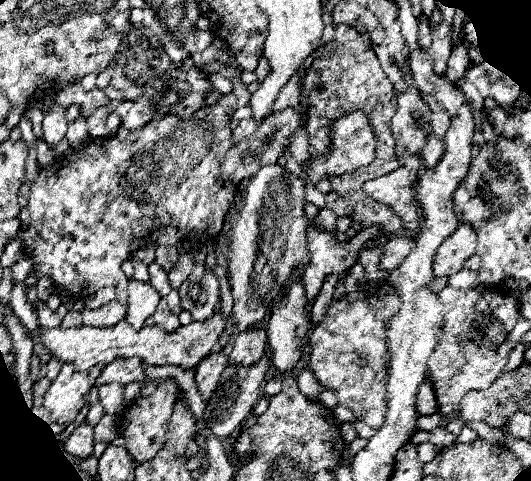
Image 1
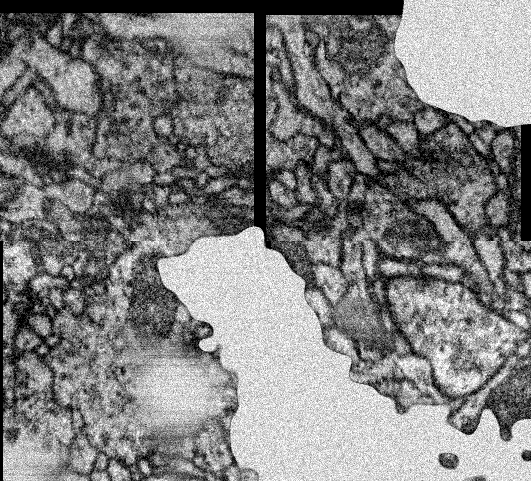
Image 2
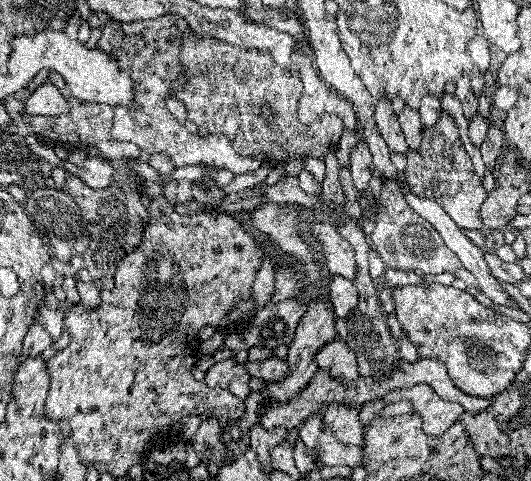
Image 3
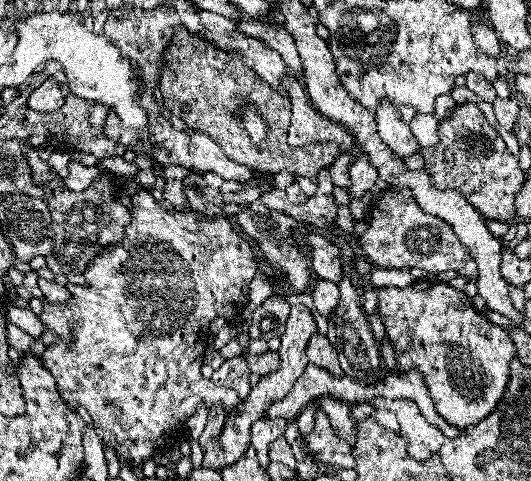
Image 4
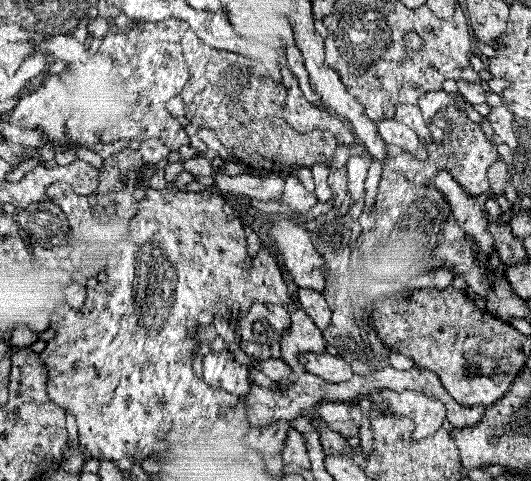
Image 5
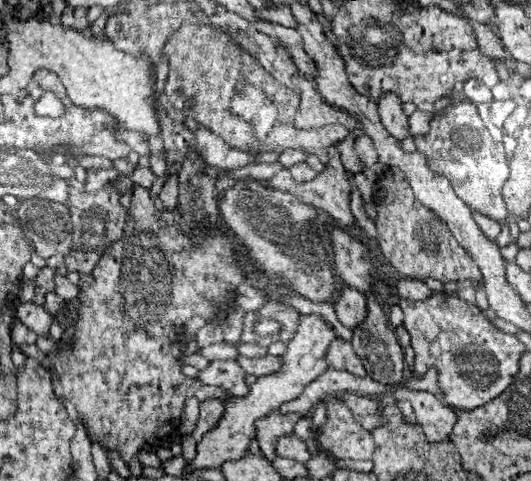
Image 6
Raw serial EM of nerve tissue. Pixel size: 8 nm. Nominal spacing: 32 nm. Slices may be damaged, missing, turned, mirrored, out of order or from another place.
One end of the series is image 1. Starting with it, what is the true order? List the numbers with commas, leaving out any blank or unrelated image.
1, 6, 4, 3, 2, 5

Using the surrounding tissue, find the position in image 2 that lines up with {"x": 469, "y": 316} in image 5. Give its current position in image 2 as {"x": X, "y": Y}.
{"x": 472, "y": 310}

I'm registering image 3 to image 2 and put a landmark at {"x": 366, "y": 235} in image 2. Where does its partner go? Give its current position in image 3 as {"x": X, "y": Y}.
{"x": 384, "y": 231}

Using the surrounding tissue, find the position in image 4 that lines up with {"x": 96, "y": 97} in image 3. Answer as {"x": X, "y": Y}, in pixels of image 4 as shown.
{"x": 93, "y": 91}

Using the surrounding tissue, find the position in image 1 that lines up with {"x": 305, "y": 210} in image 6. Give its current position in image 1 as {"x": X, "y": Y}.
{"x": 297, "y": 244}

